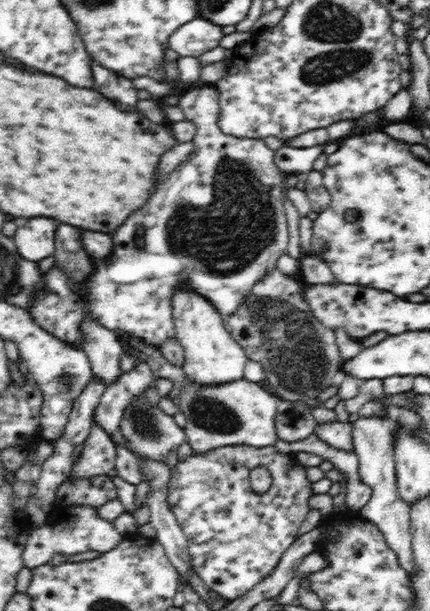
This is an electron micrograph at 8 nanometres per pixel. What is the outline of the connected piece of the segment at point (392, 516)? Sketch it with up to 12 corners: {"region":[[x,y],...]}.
{"region":[[391,418],[351,423],[371,499],[357,512],[414,574],[411,508],[400,499]]}

